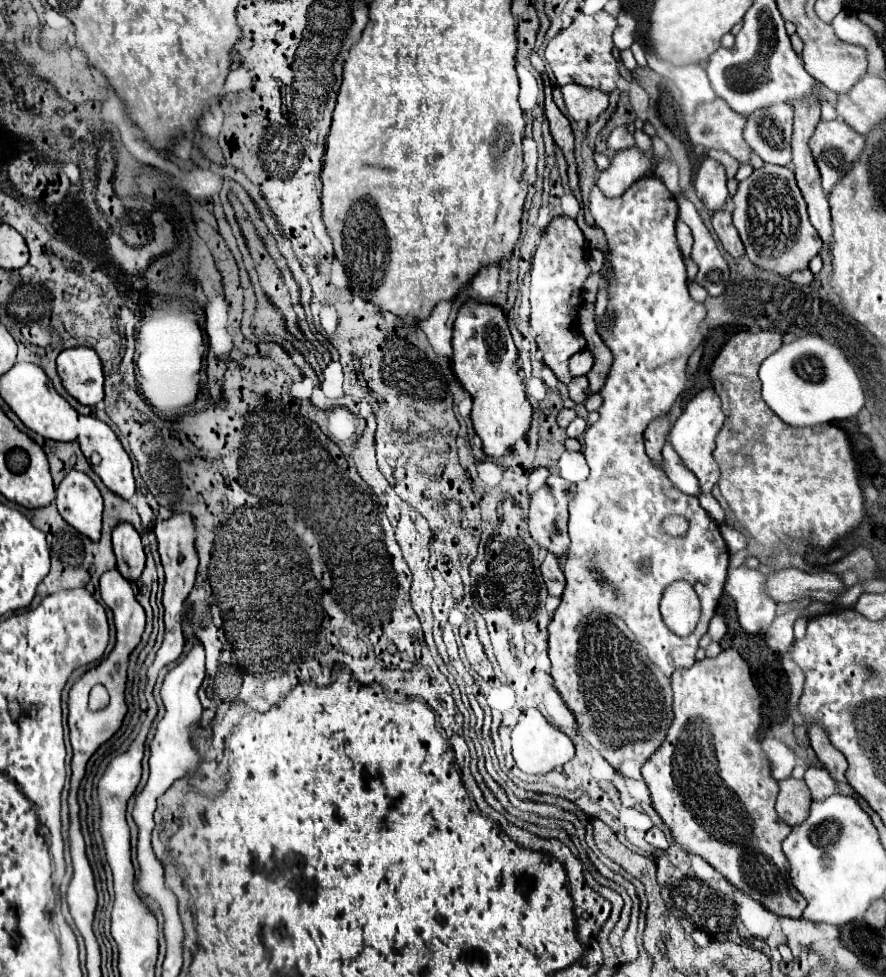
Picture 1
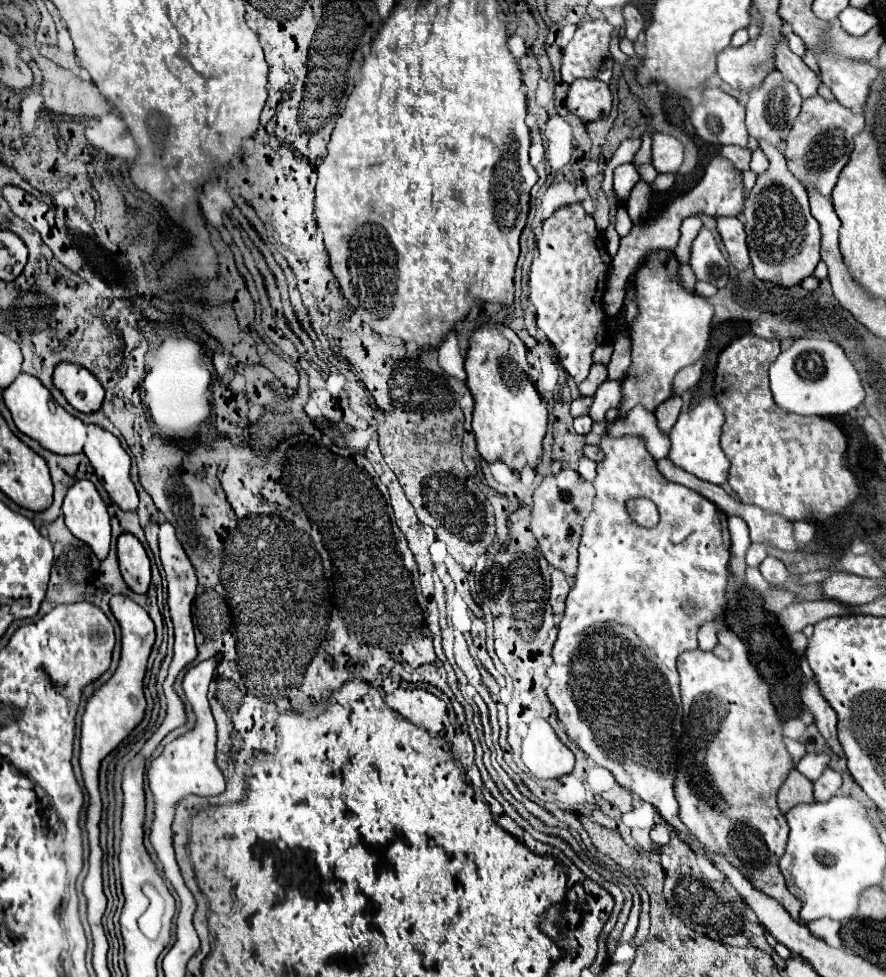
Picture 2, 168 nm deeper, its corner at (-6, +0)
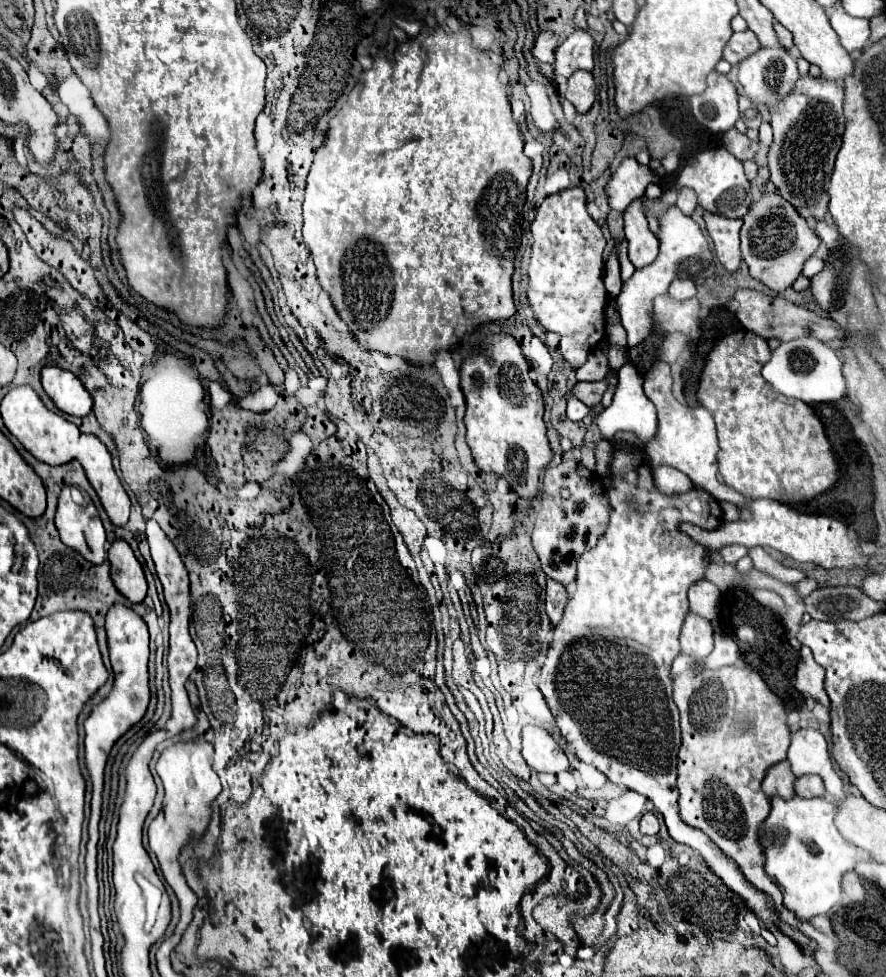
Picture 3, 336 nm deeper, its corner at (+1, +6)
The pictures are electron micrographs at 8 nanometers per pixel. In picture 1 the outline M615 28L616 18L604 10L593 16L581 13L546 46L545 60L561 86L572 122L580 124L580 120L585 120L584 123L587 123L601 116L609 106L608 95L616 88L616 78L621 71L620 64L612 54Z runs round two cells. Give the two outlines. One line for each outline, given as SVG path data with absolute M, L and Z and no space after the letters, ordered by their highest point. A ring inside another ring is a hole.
M598 12L593 16L579 14L565 30L558 32L548 42L545 51L545 60L548 67L556 76L558 85L580 84L587 88L597 88L606 93L616 88L616 78L621 66L615 60L613 49L613 32L616 28L616 18L608 12Z
M571 83L561 86L561 92L570 120L577 124L581 123L580 120L587 123L601 116L609 106L609 93L597 88Z

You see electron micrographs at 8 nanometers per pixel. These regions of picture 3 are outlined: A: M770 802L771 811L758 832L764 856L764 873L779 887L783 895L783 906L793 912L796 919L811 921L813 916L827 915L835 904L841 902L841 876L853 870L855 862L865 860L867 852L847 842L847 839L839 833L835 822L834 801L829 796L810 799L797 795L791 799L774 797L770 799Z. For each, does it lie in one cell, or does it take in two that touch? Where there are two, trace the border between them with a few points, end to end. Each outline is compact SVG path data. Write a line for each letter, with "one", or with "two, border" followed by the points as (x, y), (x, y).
A: one

